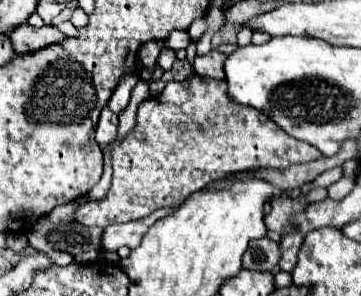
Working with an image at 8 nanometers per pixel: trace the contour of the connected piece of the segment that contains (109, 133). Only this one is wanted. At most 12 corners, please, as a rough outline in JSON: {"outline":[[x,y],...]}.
{"outline":[[105,108],[95,128],[99,146],[117,138],[117,116]]}

